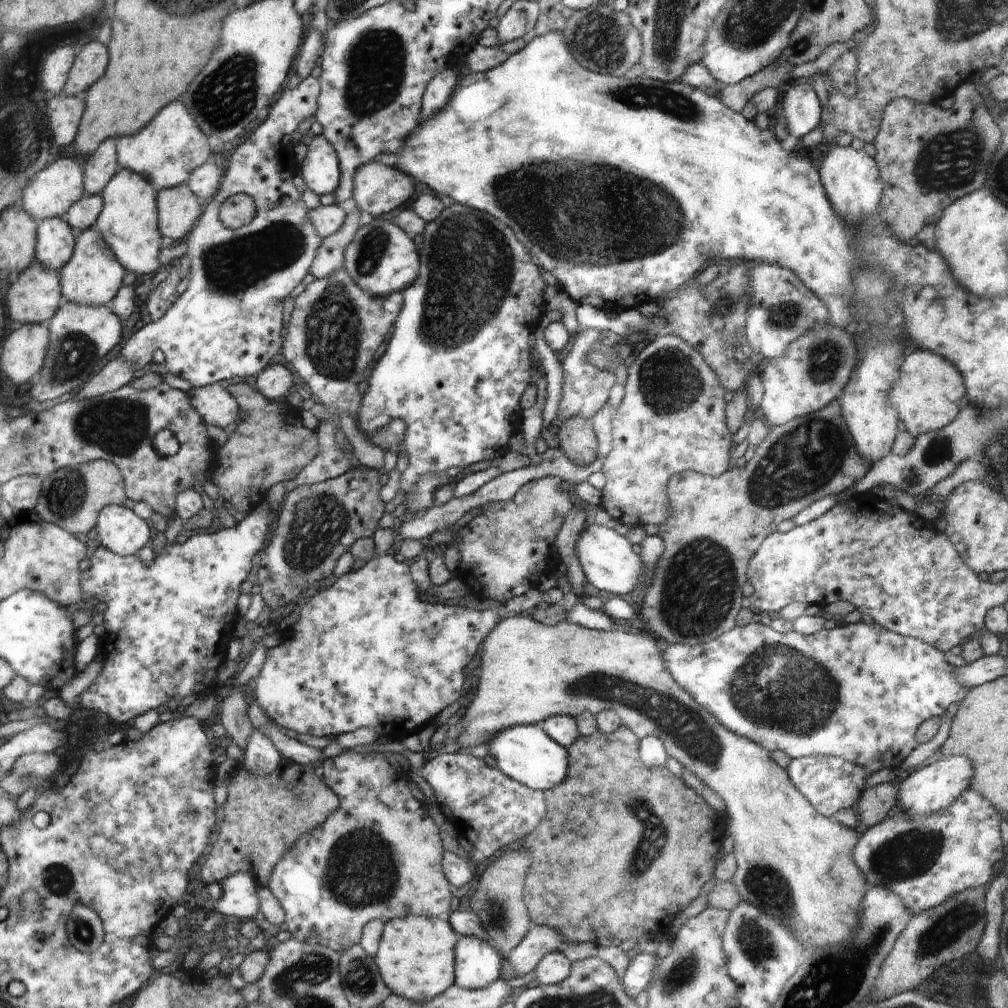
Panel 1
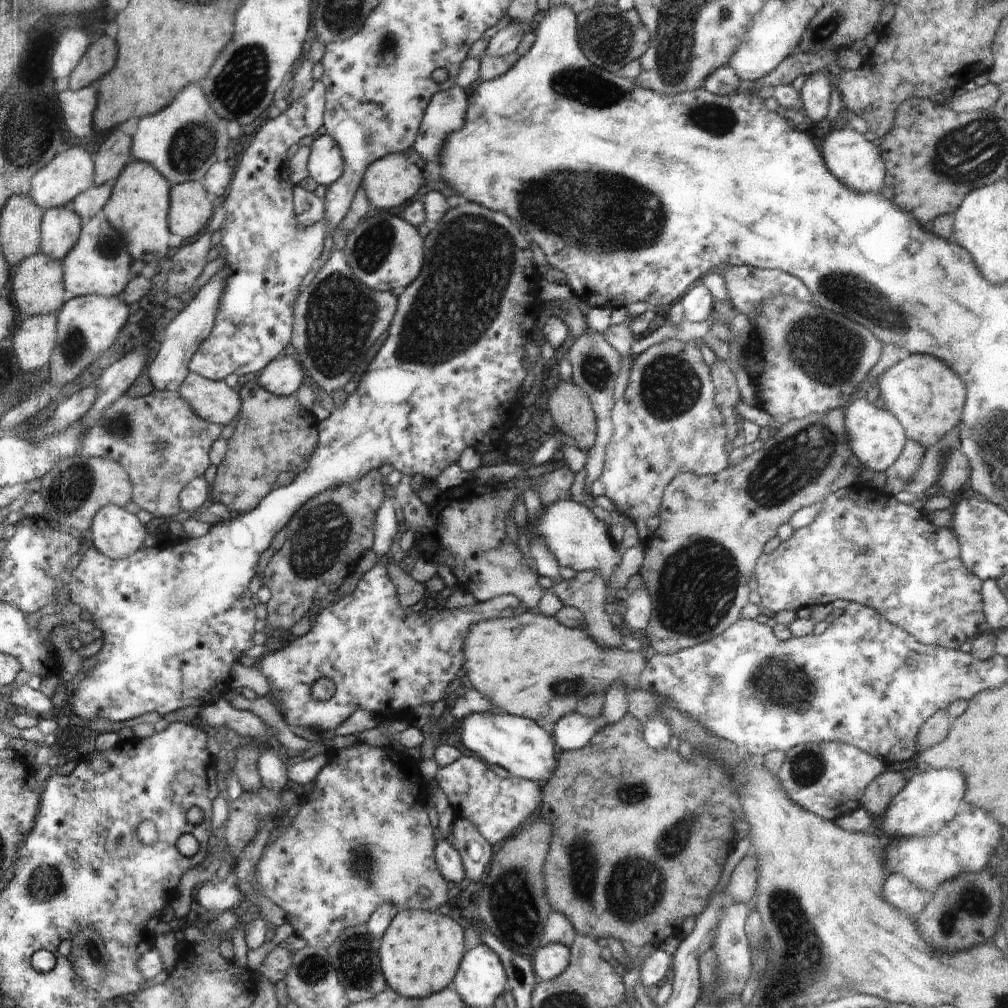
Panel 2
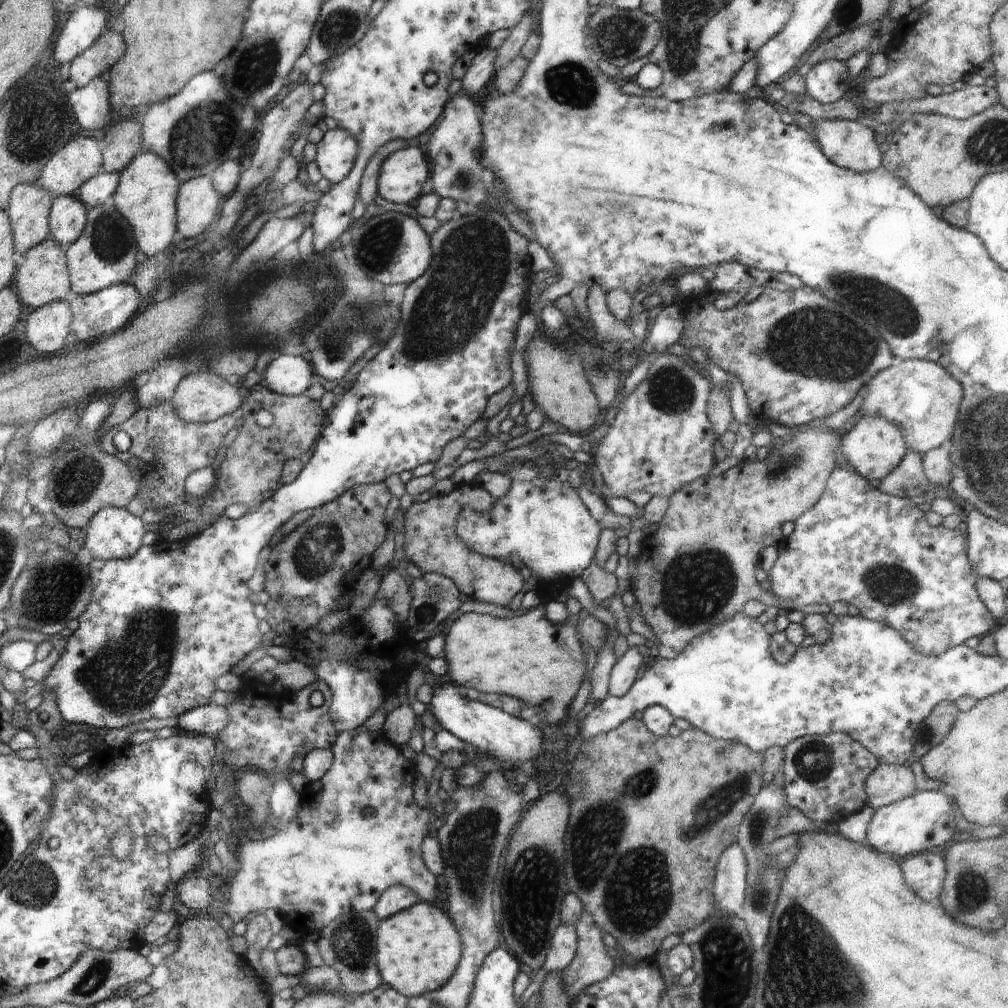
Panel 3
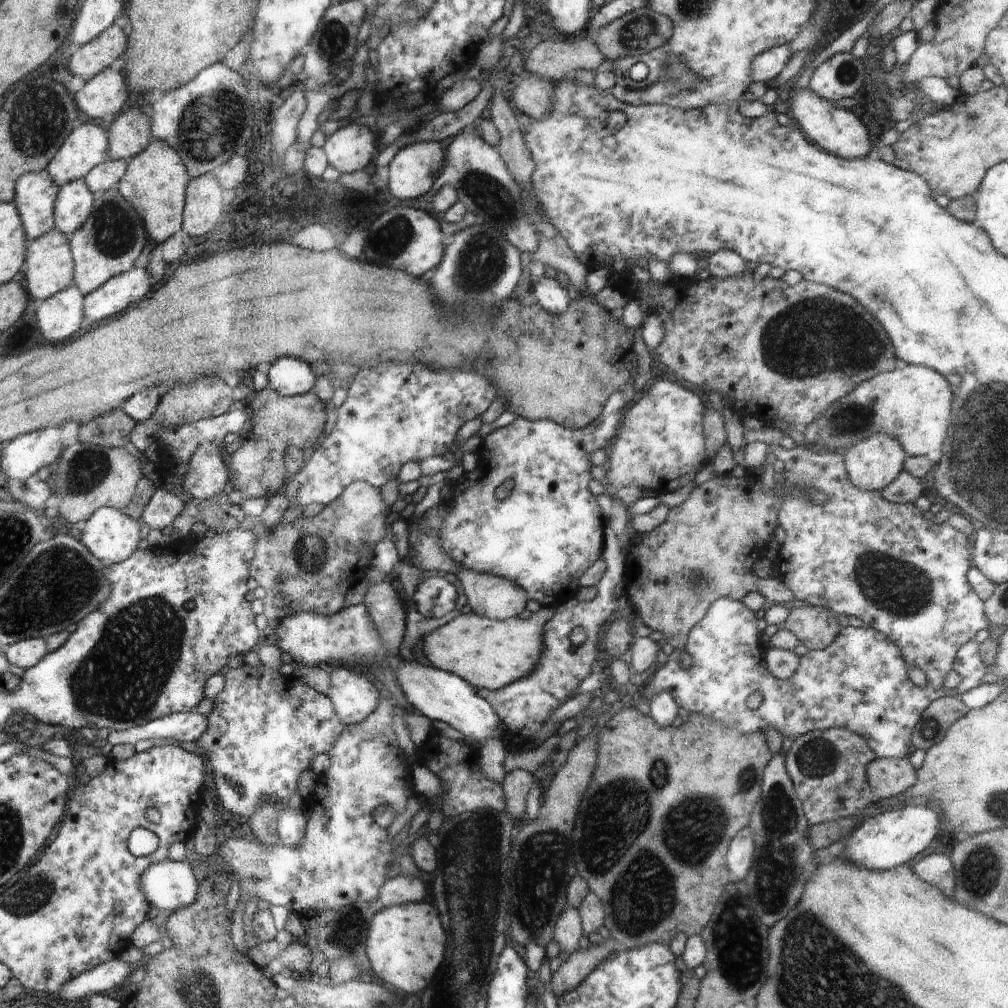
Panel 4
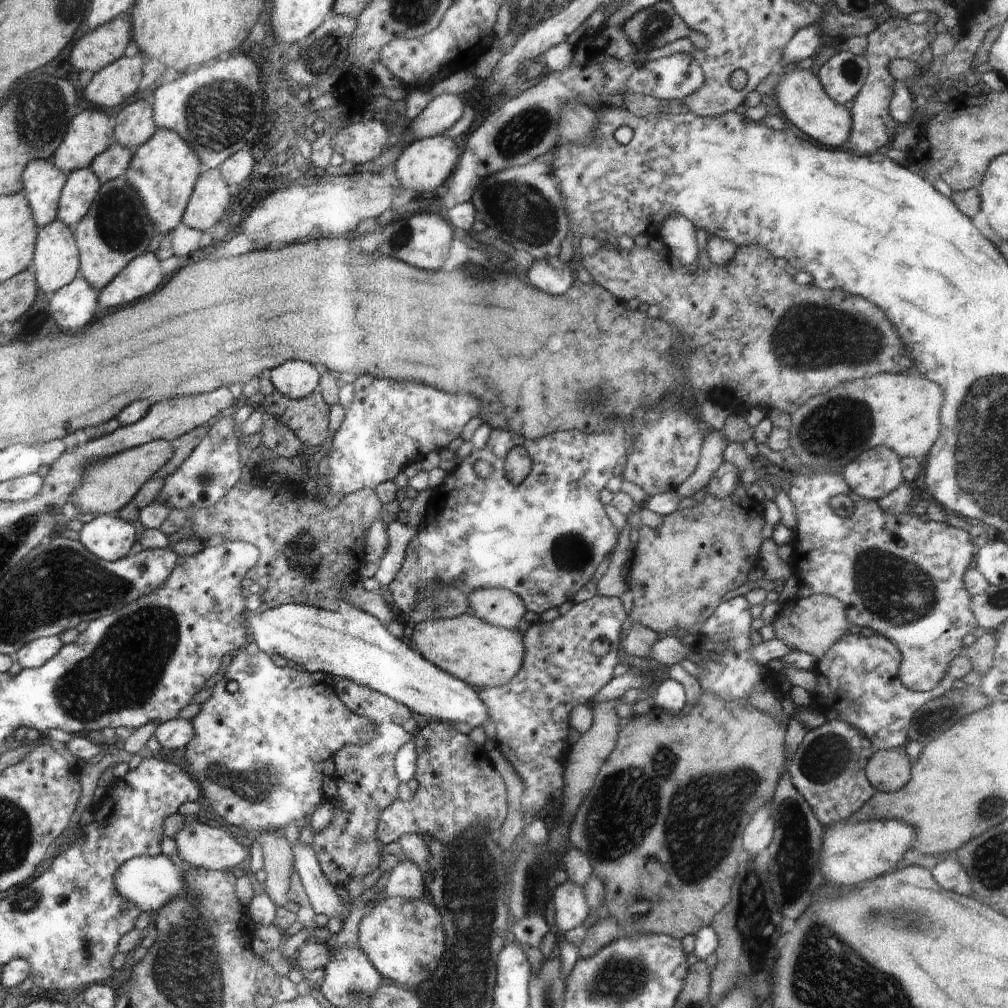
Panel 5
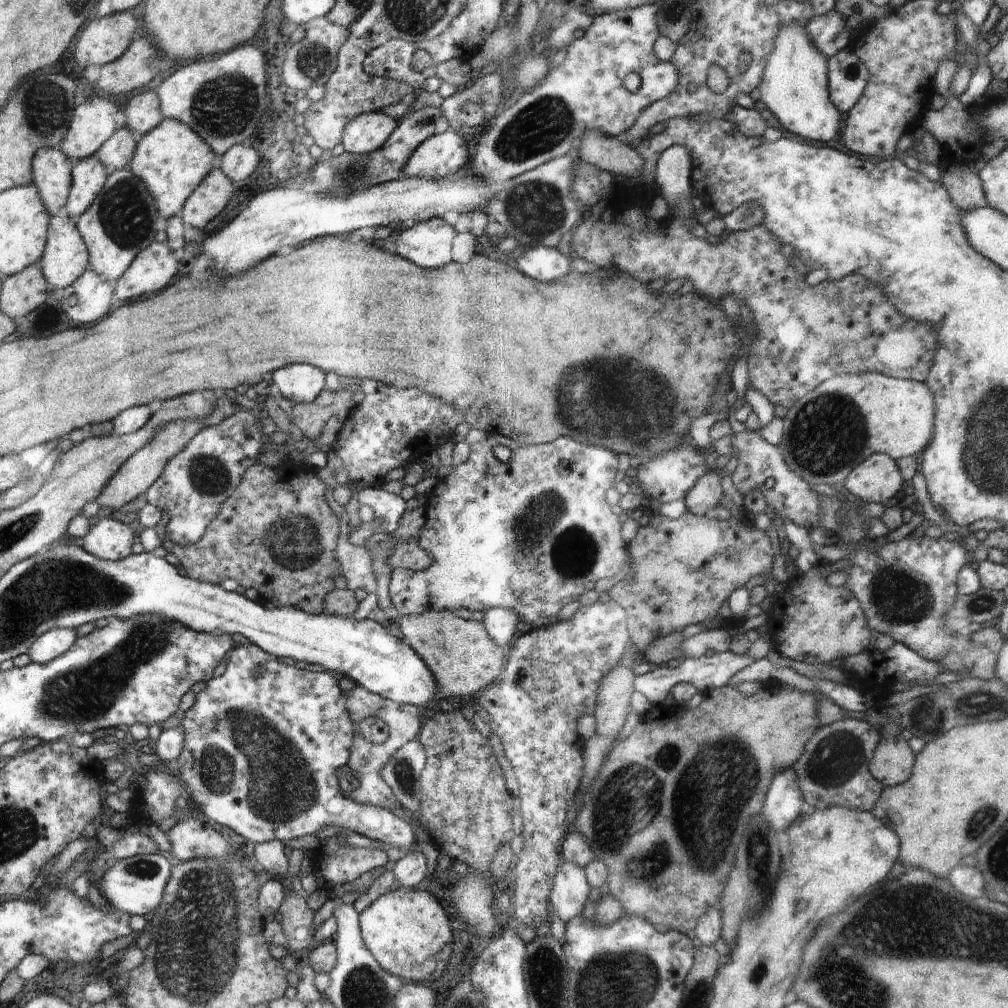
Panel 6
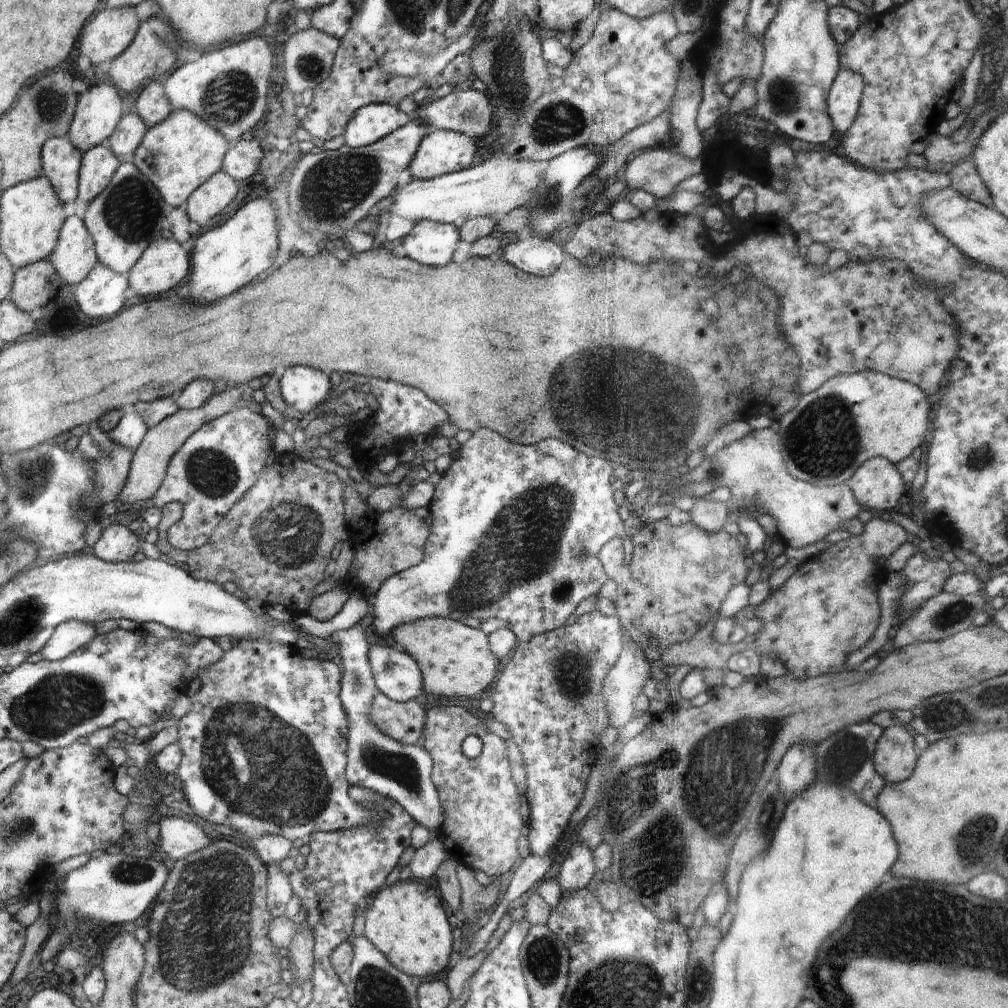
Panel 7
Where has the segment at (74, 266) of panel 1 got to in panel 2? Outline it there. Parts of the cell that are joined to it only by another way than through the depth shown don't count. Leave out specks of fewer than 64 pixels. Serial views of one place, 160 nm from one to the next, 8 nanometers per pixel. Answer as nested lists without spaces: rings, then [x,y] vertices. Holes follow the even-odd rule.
[[[102,214],[84,219],[79,242],[62,261],[65,284],[74,297],[120,295],[126,290],[127,284],[136,278],[136,272],[132,272],[132,264],[136,264],[136,260],[129,254],[127,240]]]

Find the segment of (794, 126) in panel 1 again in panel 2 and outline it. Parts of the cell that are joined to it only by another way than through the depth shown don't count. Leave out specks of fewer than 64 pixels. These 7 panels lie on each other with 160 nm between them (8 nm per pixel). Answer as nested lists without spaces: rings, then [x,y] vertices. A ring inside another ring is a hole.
[[[828,72],[811,74],[799,90],[805,108],[804,114],[812,120],[812,124],[822,120],[826,121],[830,94],[832,94],[832,84],[827,75]]]

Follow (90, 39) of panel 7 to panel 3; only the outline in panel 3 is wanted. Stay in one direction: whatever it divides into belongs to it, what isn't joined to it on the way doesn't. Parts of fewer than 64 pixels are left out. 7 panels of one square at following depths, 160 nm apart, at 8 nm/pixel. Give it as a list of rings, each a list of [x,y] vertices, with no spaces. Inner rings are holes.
[[[108,30],[101,34],[84,52],[71,60],[70,80],[78,87],[86,86],[104,70],[112,68],[126,52],[126,44],[120,34]]]

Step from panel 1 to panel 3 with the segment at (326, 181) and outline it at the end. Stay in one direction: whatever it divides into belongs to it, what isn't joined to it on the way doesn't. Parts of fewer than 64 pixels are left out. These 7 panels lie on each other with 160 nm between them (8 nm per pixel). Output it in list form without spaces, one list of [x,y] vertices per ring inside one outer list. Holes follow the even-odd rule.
[[[340,128],[329,129],[316,146],[314,162],[330,183],[339,183],[351,174],[361,150],[359,140]]]

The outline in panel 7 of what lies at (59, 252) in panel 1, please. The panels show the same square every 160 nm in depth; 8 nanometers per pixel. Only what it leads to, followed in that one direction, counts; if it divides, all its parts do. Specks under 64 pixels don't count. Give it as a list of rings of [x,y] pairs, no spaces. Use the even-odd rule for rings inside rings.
[[[107,143],[89,148],[83,156],[83,168],[79,195],[80,200],[90,202],[98,198],[109,186],[115,172],[120,167],[118,157],[112,152]]]

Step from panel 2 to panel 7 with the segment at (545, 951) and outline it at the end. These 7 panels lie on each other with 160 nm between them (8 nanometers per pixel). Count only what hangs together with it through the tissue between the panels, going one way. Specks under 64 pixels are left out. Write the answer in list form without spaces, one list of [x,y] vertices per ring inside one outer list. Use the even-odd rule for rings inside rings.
[[[577,842],[561,863],[557,878],[563,892],[569,893],[586,887],[594,874],[593,852],[586,845]]]

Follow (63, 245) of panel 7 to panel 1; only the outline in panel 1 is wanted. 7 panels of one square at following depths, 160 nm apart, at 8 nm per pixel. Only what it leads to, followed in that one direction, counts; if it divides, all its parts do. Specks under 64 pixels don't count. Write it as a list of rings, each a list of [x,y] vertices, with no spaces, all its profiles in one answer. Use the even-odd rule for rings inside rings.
[[[37,262],[10,284],[4,299],[8,316],[25,325],[48,322],[59,310],[60,298],[62,292],[56,270]]]

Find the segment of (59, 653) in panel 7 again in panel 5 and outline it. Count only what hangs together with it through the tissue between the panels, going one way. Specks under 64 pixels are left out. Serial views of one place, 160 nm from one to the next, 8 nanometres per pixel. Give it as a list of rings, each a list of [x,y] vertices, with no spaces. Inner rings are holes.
[[[59,635],[40,637],[31,640],[20,651],[14,654],[22,668],[34,669],[46,664],[53,656],[58,654],[64,644]]]

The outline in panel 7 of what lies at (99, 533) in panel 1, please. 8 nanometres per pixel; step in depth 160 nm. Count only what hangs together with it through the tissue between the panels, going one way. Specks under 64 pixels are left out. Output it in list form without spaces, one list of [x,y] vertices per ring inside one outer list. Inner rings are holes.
[[[112,524],[102,530],[93,548],[98,558],[115,563],[134,561],[140,552],[144,552],[144,544],[140,544],[140,532],[133,532],[124,524]]]

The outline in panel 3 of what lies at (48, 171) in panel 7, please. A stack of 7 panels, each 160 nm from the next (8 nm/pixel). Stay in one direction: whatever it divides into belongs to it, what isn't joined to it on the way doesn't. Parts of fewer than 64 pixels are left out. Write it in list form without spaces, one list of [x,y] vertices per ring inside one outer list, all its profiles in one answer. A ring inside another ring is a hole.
[[[38,182],[20,183],[11,192],[8,214],[15,230],[15,245],[20,254],[46,240],[48,214],[51,214],[50,193]]]

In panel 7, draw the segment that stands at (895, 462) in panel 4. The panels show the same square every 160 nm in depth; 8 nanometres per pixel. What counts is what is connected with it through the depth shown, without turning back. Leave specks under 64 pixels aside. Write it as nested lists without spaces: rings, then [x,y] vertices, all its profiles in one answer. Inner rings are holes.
[[[884,457],[868,459],[849,478],[847,485],[860,505],[878,510],[891,511],[898,500],[907,492],[895,464]]]

